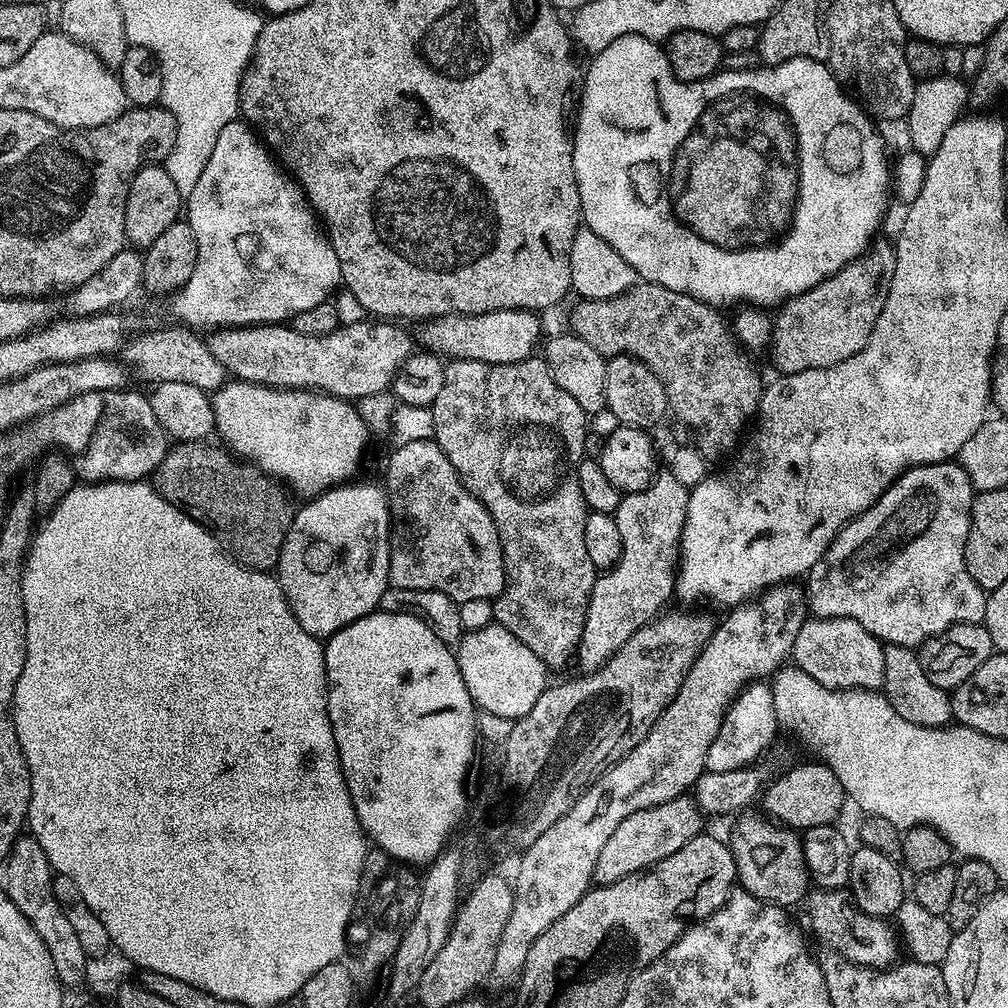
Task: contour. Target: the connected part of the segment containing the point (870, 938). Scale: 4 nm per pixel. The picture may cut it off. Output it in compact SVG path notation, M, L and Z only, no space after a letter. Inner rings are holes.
M816 888L806 897L808 924L812 932L835 955L864 968L883 970L897 963L898 932L885 917L866 914L847 891L834 888ZM891 924L892 928L890 925Z

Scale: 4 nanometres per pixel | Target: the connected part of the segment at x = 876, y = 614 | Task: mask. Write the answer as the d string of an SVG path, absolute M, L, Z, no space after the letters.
M956 462L923 464L917 468L908 469L880 495L878 502L874 502L874 506L870 506L863 514L854 517L846 527L841 528L832 545L826 550L826 554L822 554L819 562L808 571L806 595L809 613L816 618L850 618L862 625L871 636L875 636L885 645L897 644L913 650L919 649L920 645L926 643L931 636L939 636L952 624L983 624L988 598L984 589L978 586L978 582L974 582L974 578L970 578L964 557L964 547L970 530L973 495L974 489L970 478Z

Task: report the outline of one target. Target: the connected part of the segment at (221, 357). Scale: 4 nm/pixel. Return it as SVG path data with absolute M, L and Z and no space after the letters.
M372 318L364 319L368 320L360 320L357 324L345 323L343 326L335 328L335 330L325 336L307 336L306 334L298 334L298 331L294 330L287 323L217 327L215 331L211 333L213 336L209 335L207 337L208 349L210 350L210 354L214 354L214 358L218 358L218 362L222 362L225 373L227 373L229 377L237 380L245 380L251 384L267 384L278 388L307 388L309 390L319 390L321 392L327 392L330 396L339 396L342 400L357 402L362 399L364 395L376 394L378 391L389 390L392 379L396 377L397 369L400 368L404 359L411 356L414 351L414 345L412 345L411 338L398 328L400 326L397 323L377 322Z

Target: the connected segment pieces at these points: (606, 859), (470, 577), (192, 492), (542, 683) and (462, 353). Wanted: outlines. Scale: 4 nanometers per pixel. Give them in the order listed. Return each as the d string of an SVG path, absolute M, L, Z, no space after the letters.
M688 794L630 814L630 818L623 820L602 845L598 862L594 862L593 881L597 885L613 884L662 862L662 858L674 854L674 850L682 850L682 846L686 846L690 838L701 835L700 820L702 821L702 813L697 808L695 799Z
M435 439L406 442L393 449L382 481L388 497L390 517L389 585L402 590L438 590L459 605L471 600L488 600L499 596L506 583L504 559L498 530L486 506L482 506L482 502L478 502L478 498L474 498L474 494L466 490L454 466L450 466L450 458L446 458Z
M194 440L173 443L152 473L151 483L166 502L175 508L183 508L190 518L208 529L232 559L259 572L271 573L280 560L282 542L286 542L286 534L292 525L294 504L288 501L289 493L255 465L237 462L223 447L211 448L210 445Z
M493 622L473 632L465 631L460 637L459 644L455 645L454 651L462 682L466 682L466 690L470 690L472 703L480 712L488 712L491 716L506 718L513 722L521 720L526 714L530 714L534 702L538 702L544 689L549 687L550 670L540 661L538 654L534 654L530 646L518 642L518 638L514 638L514 634L510 634L510 630L506 630L501 624Z
M515 308L514 310L498 310L486 314L470 314L463 316L455 312L453 316L433 316L425 319L419 325L420 340L427 351L433 352L435 356L447 358L448 360L473 360L474 362L486 362L487 364L513 364L527 360L529 356L537 351L540 336L540 320L535 311Z

